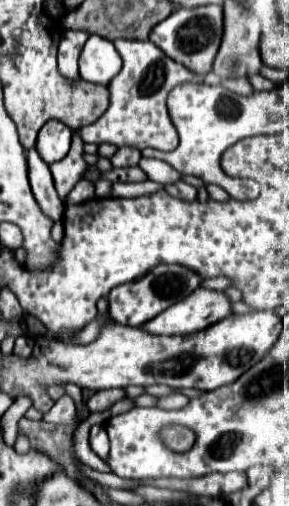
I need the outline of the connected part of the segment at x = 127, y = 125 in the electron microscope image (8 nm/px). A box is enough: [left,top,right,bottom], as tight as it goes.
[76,39,196,151]

